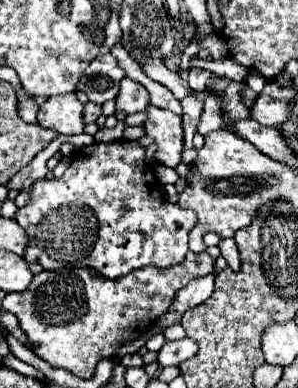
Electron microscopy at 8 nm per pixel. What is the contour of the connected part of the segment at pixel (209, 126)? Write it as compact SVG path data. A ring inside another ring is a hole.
M212 84L208 86L208 90L212 92L212 96L206 98L204 110L202 110L202 116L200 116L200 122L198 122L198 132L200 132L202 136L208 134L208 132L214 132L214 130L218 130L218 128L222 128L222 124L224 124L224 122L222 122L220 108L218 108L218 100L214 98L216 90L214 90Z

